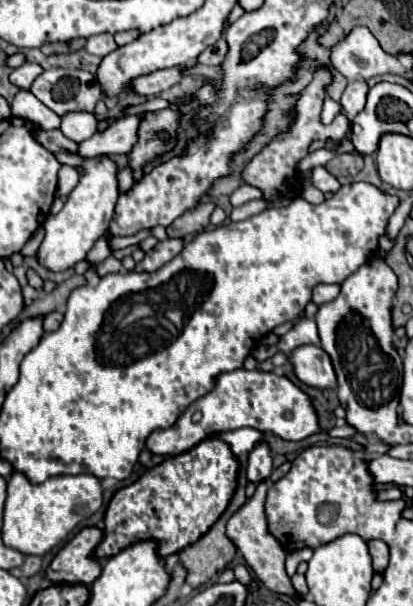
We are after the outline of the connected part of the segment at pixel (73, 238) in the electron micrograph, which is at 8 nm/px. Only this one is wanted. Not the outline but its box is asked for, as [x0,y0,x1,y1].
[37,152,119,272]

